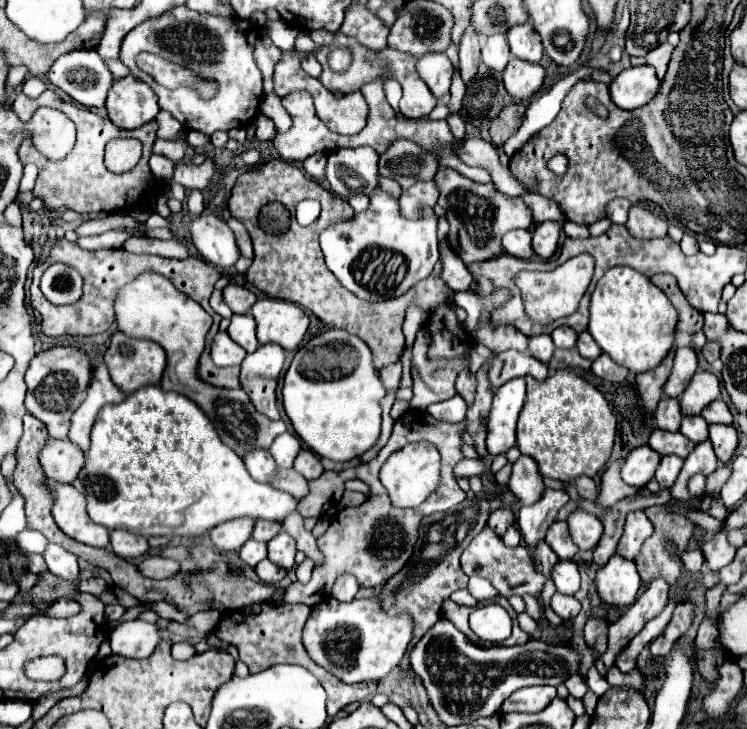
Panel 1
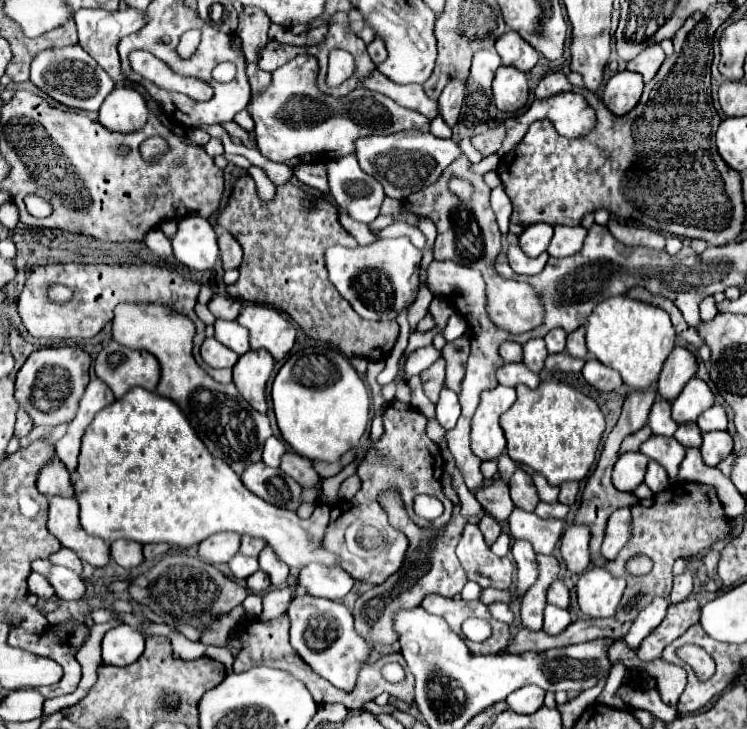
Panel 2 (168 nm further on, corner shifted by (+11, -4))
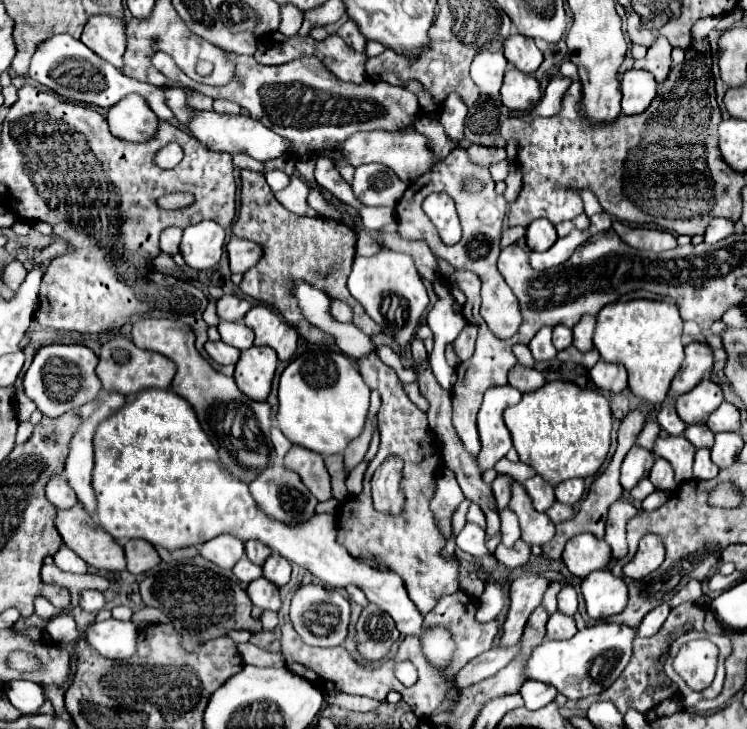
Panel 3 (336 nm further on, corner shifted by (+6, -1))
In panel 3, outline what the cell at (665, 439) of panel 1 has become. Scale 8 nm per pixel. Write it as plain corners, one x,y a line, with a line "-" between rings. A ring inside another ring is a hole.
683,435
679,437
659,437
655,441
653,453
667,459
675,471
675,483
681,485
681,481
691,481
693,473
691,473
691,465
693,465
693,455
695,455
695,447
689,445
689,441
685,441

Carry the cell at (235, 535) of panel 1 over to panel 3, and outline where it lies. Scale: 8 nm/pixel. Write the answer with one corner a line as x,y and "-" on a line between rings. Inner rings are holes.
219,535
213,541
201,545
199,553
221,569
233,569
233,565
245,555
245,545
233,535

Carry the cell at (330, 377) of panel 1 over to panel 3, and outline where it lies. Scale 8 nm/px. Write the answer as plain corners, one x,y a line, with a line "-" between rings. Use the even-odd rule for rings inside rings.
337,351
303,353
293,359
279,381
279,429
289,441
321,455
343,453
347,443
359,437
369,407
369,387
355,363

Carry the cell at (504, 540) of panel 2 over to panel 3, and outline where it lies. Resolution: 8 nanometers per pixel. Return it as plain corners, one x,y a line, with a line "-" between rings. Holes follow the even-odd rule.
517,541
515,547
507,549
505,545
499,545
497,551
495,551
495,557
499,563
503,563
505,567
509,569
517,569
517,567
523,567
527,565
529,557
531,557
531,551
529,551
529,545
525,541

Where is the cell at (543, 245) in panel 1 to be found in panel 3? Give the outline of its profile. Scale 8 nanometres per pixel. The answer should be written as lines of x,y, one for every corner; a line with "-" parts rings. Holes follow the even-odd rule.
537,219
527,227
525,239
531,251
547,251
557,241
557,231
549,221

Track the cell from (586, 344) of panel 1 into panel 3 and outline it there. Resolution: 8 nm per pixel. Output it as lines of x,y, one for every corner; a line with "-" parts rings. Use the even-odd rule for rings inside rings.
581,317
581,321
573,327
573,345
579,351
591,351
593,349
593,329
595,329
595,317

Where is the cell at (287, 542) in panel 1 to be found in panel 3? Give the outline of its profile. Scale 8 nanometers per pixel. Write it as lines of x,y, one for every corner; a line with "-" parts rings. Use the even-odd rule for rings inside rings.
271,553
269,559
263,565
263,577
275,583
277,587
283,587
289,583
291,577
291,563
285,561
279,553

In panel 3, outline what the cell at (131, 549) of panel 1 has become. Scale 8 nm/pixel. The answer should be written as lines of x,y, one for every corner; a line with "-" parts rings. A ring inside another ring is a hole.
131,539
125,545
125,559
129,573
147,573
161,563
155,547
143,539

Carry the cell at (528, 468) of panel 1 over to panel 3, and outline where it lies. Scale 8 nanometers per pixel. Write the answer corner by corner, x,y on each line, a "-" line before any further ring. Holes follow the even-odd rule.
535,475
535,477
529,477
523,481
529,497
533,499
533,507
541,513
545,513
549,509
549,505
555,503
555,493
553,493
553,487
541,477
541,475

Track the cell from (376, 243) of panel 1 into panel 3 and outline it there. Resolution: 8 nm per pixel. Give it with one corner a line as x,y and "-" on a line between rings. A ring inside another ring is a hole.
395,251
395,265
353,265
351,269
351,275
349,275
349,281
347,281
347,287
351,291
351,295
363,305
363,309
367,311
367,315
377,323
381,325
383,333
391,335
401,347
409,345
409,341
413,339
417,327
419,327
419,321
429,305
429,295
425,291
425,285
413,265
413,259
405,253
397,253
-
391,295
395,297
401,297
405,299
405,321
387,321
383,311
381,309
381,303
383,299

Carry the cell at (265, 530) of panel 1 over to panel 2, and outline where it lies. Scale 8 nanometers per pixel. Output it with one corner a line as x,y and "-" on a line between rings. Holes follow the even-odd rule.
242,536
242,546
240,546
240,554
244,556
258,556
260,550
264,548
264,540
254,538
254,536

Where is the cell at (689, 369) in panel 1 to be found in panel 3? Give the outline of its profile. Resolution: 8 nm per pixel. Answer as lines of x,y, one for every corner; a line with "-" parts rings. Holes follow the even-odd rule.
689,343
685,347
685,361
675,375
671,389
681,395
691,391
695,385
703,381
703,377
711,371
713,367
713,351
705,343

